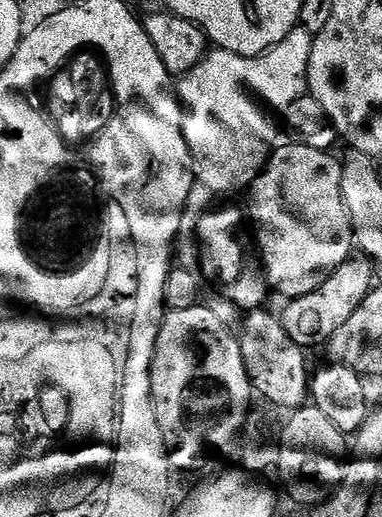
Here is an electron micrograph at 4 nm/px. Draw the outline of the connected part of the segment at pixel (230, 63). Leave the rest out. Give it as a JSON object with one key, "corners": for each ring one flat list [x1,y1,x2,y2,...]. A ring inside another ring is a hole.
{"corners":[[296,27,281,39,267,53,260,57,242,57,224,49,215,47,208,52,197,67,182,74,177,81,177,96,183,106,183,134,191,148,193,162,193,180,187,208,183,211,184,234,196,232,199,219,212,208,214,197,222,193,235,193,238,189,246,190,255,177,267,164,272,153,280,144,279,125,274,113,282,114,292,103,308,92,307,64,311,54,313,34,302,27]]}

